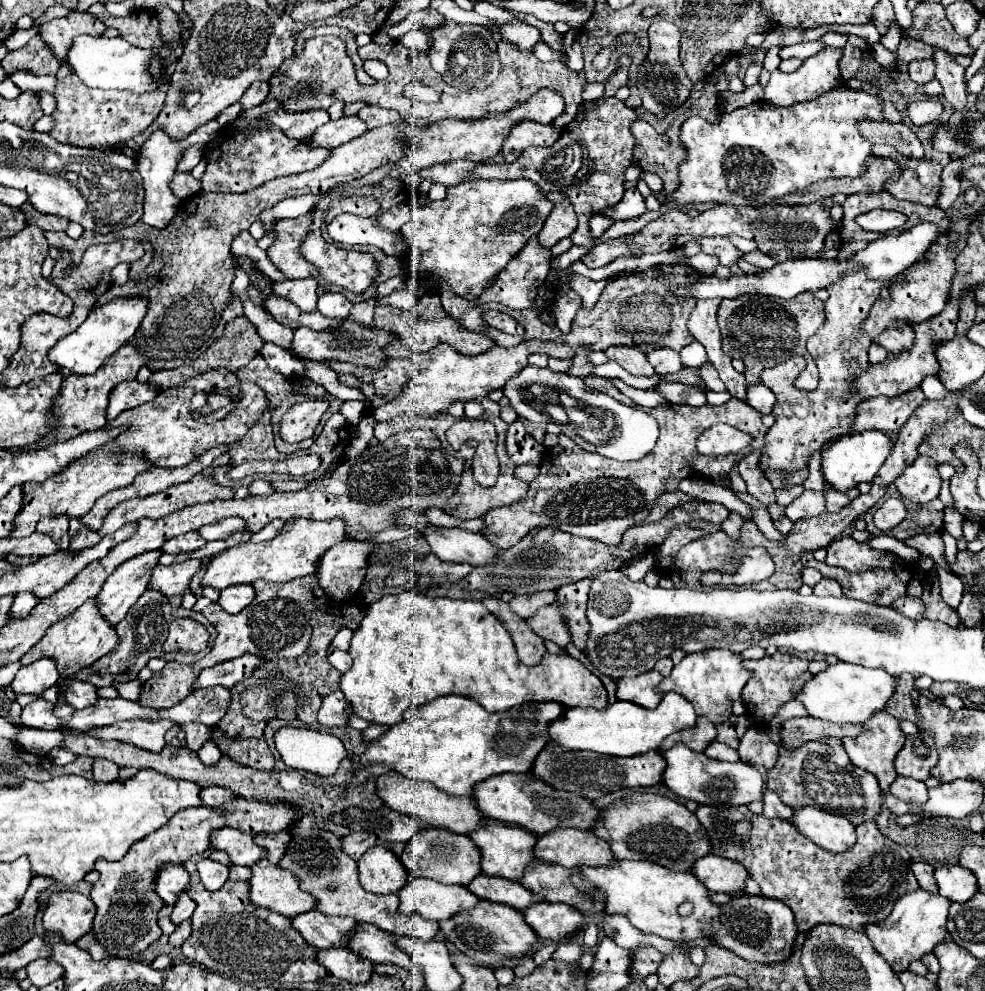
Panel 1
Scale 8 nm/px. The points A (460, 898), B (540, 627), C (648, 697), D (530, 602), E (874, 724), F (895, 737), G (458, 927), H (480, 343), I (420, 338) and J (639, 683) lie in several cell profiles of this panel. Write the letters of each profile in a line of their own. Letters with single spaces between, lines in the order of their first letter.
A
B
C J
D
E F
G
H I

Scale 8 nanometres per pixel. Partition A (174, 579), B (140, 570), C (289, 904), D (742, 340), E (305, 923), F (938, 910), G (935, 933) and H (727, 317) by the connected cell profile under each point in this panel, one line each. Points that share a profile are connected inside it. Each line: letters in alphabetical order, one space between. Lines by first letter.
A
B
C
D H
E
F G

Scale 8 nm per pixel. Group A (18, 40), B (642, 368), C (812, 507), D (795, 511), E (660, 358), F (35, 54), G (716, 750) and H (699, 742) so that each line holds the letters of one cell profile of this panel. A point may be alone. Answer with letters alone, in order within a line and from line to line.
A
B
C D
E
F
G
H

